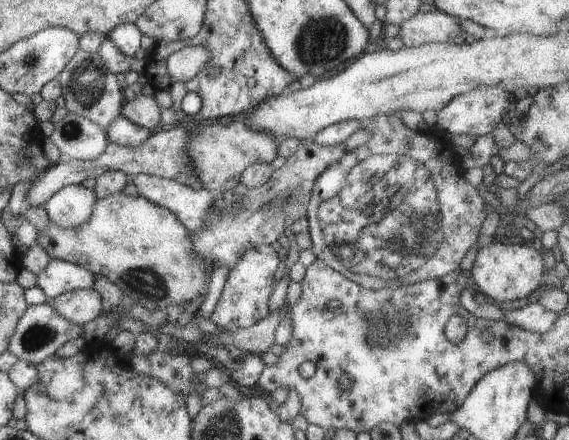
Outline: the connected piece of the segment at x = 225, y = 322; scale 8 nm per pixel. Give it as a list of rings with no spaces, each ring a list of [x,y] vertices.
[[[262,244],[252,247],[252,249],[246,249],[242,257],[238,259],[238,263],[235,263],[229,271],[224,289],[210,319],[226,331],[249,328],[262,321],[269,314],[268,299],[277,285],[274,273],[280,263],[278,253],[271,245]]]

